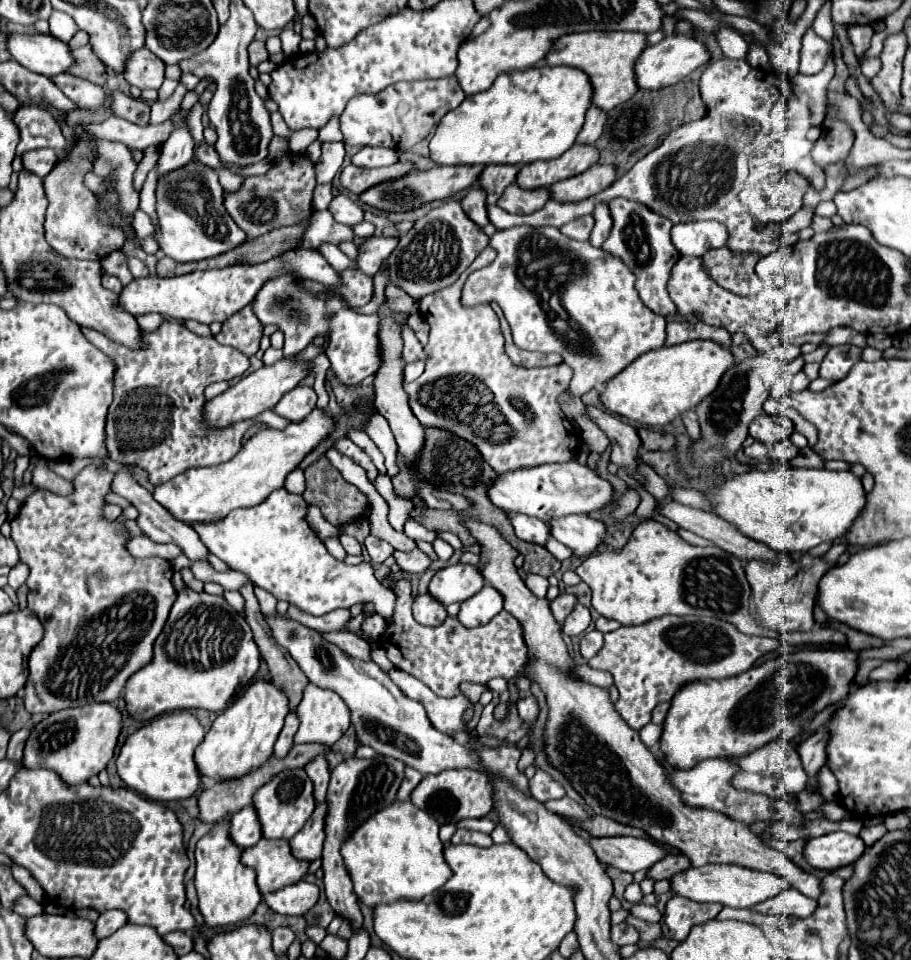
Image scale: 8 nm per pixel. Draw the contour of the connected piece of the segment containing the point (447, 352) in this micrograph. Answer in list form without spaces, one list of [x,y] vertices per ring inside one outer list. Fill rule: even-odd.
[[[487,246],[475,258],[475,262],[463,272],[463,276],[451,284],[449,288],[427,294],[419,300],[419,312],[429,322],[429,342],[423,348],[427,354],[425,372],[405,384],[405,392],[409,394],[409,404],[413,414],[419,418],[423,426],[447,430],[467,442],[471,442],[483,460],[495,468],[495,472],[509,472],[511,468],[529,468],[549,462],[569,462],[579,452],[579,434],[573,424],[565,418],[559,396],[567,390],[571,382],[573,370],[563,362],[547,367],[523,368],[515,366],[505,354],[505,340],[499,330],[499,320],[491,306],[483,304],[481,308],[463,308],[461,306],[461,288],[465,278],[495,260],[497,252]]]

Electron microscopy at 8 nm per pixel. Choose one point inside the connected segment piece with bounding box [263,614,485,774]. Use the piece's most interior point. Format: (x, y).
(381, 715)

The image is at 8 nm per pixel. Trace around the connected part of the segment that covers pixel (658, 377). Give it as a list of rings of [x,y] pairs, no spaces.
[[[709,340],[663,346],[639,356],[633,364],[607,380],[599,400],[607,412],[647,426],[665,426],[683,412],[693,410],[705,396],[709,396],[717,388],[723,370],[731,368],[731,364],[735,364],[731,350]]]

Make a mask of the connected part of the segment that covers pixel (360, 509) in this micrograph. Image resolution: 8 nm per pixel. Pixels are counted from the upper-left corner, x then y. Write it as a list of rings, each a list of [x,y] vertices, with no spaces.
[[[321,458],[319,462],[311,464],[307,470],[305,470],[305,480],[307,480],[307,490],[303,492],[303,500],[307,504],[315,504],[321,508],[323,516],[327,522],[339,526],[339,524],[345,524],[349,520],[353,520],[355,516],[361,516],[365,512],[369,512],[369,500],[365,494],[361,494],[359,490],[355,490],[353,484],[345,482],[343,476],[339,476],[339,470],[331,466],[331,462],[327,458]]]

